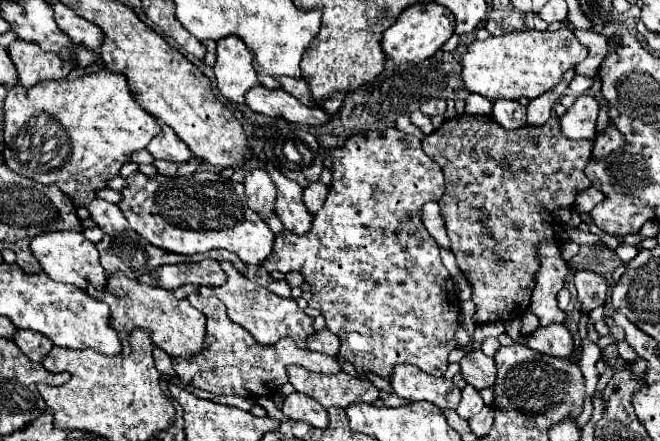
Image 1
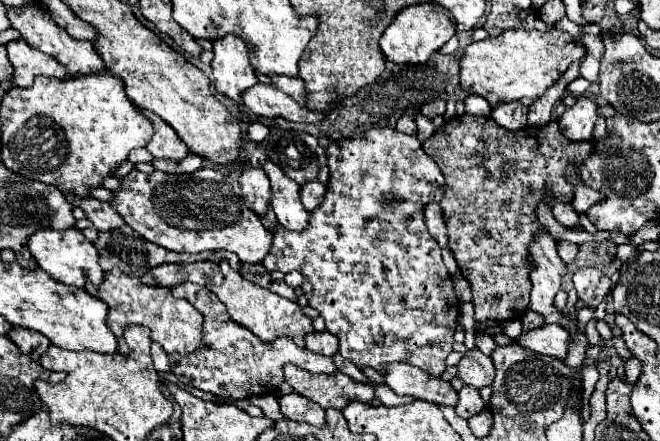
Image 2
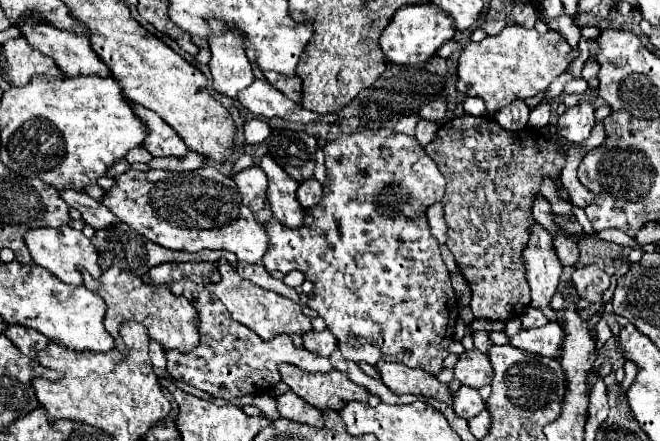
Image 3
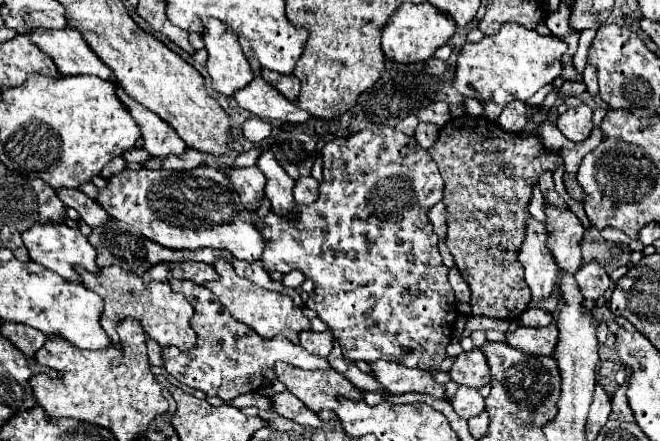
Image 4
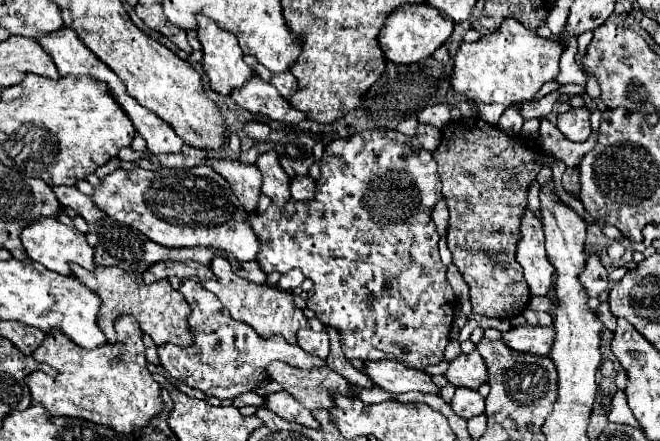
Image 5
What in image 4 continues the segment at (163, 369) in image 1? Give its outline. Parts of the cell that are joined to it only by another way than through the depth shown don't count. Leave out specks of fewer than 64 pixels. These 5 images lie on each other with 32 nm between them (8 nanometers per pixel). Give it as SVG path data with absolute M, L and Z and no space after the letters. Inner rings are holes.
M148 338L146 344L148 344L148 358L150 358L150 364L162 368L162 366L164 366L164 362L162 362L162 348L160 348L154 340L150 340L150 338Z

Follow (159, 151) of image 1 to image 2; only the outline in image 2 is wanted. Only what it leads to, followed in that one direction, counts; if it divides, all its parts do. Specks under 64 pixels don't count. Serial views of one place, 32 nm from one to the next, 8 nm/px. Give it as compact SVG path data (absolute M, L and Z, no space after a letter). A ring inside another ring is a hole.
M142 110L150 120L152 120L152 124L154 124L154 128L156 128L156 134L152 136L152 140L150 140L150 144L146 146L146 150L154 156L154 158L168 158L168 160L184 160L188 154L190 154L190 150L188 150L188 146L178 138L178 134L166 124L166 122L162 122L156 114L152 114L150 110Z

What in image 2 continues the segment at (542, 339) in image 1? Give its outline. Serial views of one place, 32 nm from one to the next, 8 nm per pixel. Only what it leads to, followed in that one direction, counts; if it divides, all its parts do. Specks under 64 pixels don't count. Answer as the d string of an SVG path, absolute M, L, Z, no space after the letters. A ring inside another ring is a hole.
M546 324L530 332L522 332L516 342L528 350L534 350L538 354L564 358L566 350L570 346L570 334L560 324Z

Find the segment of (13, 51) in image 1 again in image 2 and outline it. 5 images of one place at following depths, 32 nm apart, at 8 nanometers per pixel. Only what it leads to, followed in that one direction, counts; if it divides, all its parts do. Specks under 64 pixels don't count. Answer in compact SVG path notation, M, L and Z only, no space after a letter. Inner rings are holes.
M12 40L6 46L8 58L14 66L14 84L16 86L32 86L36 76L48 76L48 78L66 78L66 70L50 58L50 54L42 54L40 50L34 50L24 40Z

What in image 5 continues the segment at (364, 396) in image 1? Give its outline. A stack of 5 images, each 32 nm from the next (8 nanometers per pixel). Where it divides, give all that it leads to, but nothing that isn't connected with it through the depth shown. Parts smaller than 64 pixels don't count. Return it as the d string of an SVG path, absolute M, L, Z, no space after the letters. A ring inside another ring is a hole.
M274 362L268 366L268 372L276 382L284 386L286 392L290 392L298 402L302 402L304 408L312 412L320 408L332 410L336 392L356 398L356 394L350 390L348 380L330 368L302 370L292 368L284 362Z

